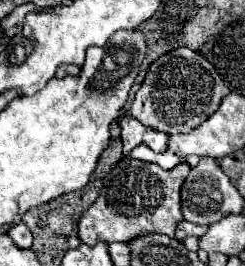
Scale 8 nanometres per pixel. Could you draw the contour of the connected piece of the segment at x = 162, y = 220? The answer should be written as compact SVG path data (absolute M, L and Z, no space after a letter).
M122 158L112 172L108 174L108 192L102 192L100 198L82 214L78 224L78 236L84 244L94 246L98 242L130 242L146 234L166 234L174 236L178 222L182 222L180 210L180 186L186 180L190 166L186 162L178 164L172 170L162 170L150 162L138 162L132 158Z

